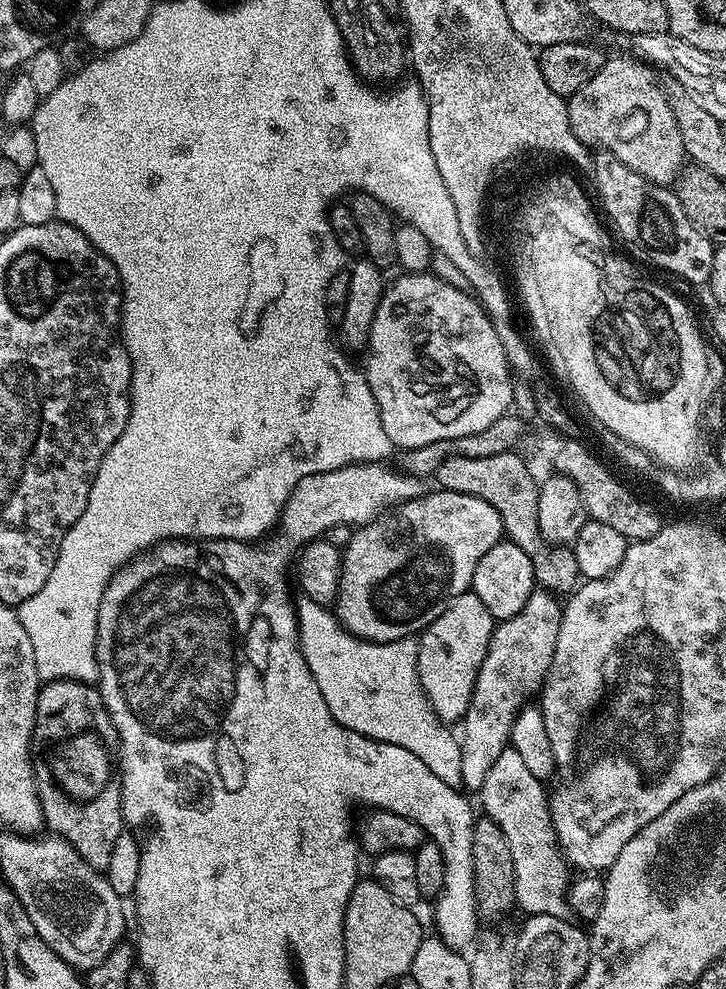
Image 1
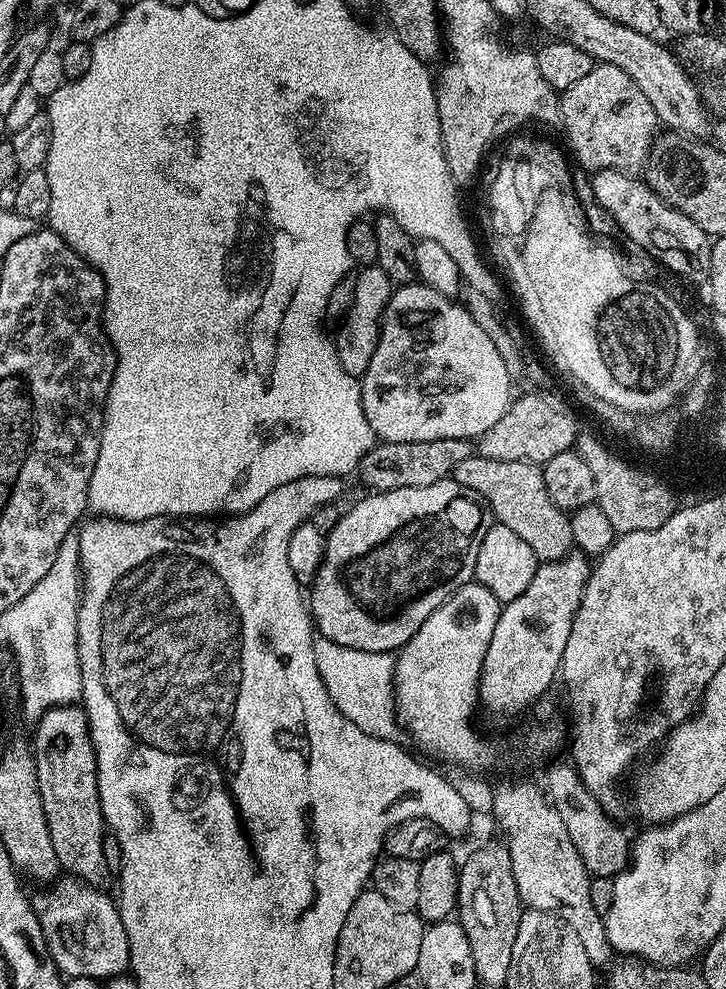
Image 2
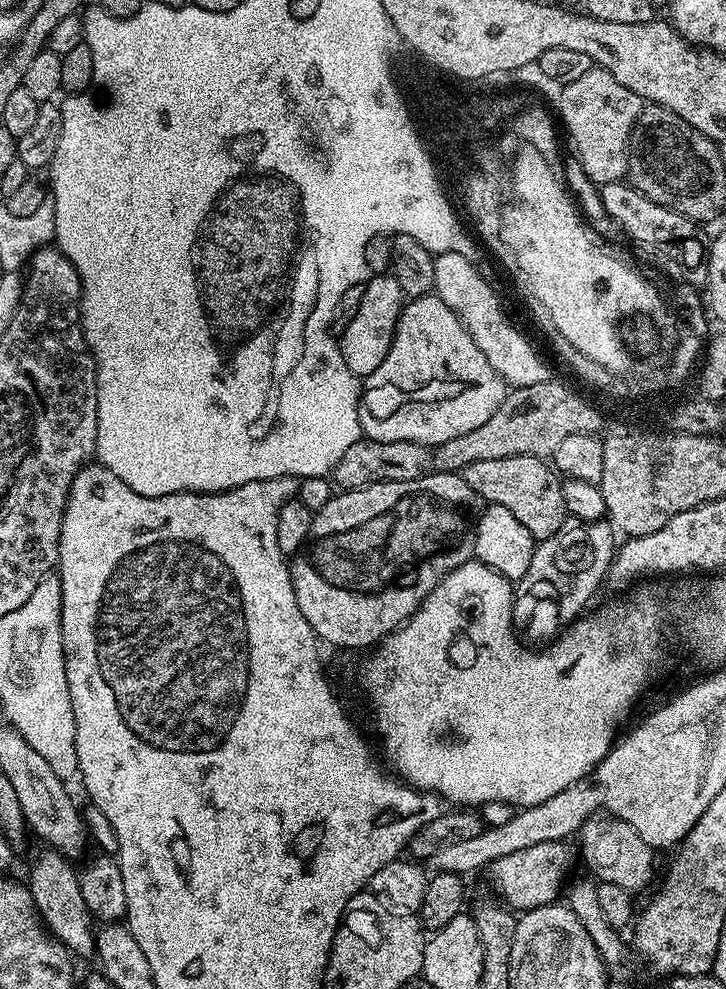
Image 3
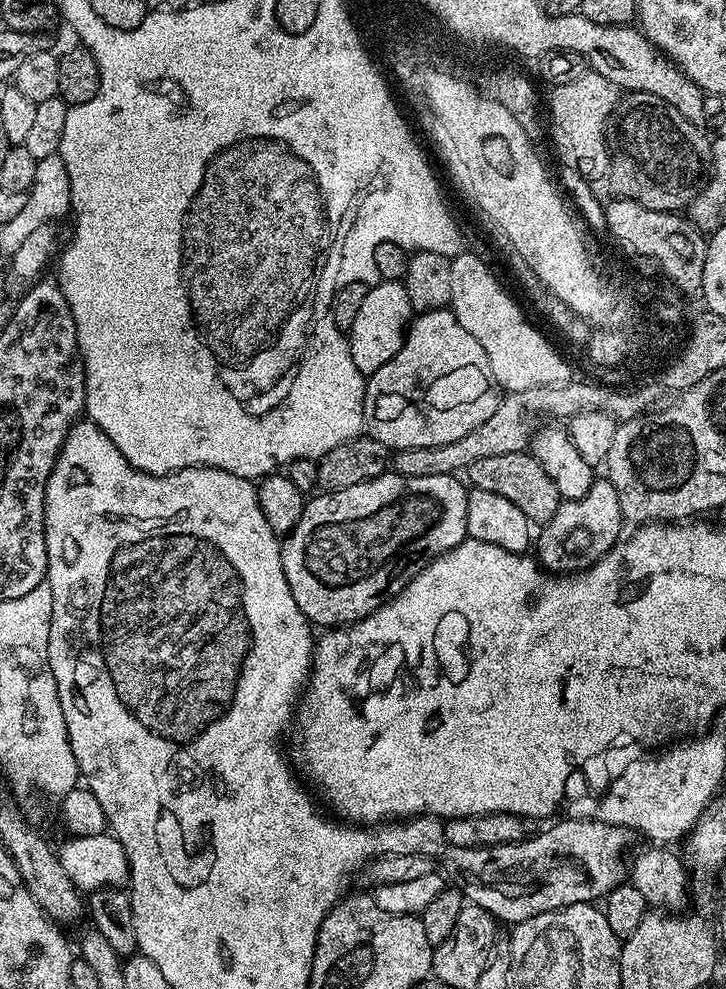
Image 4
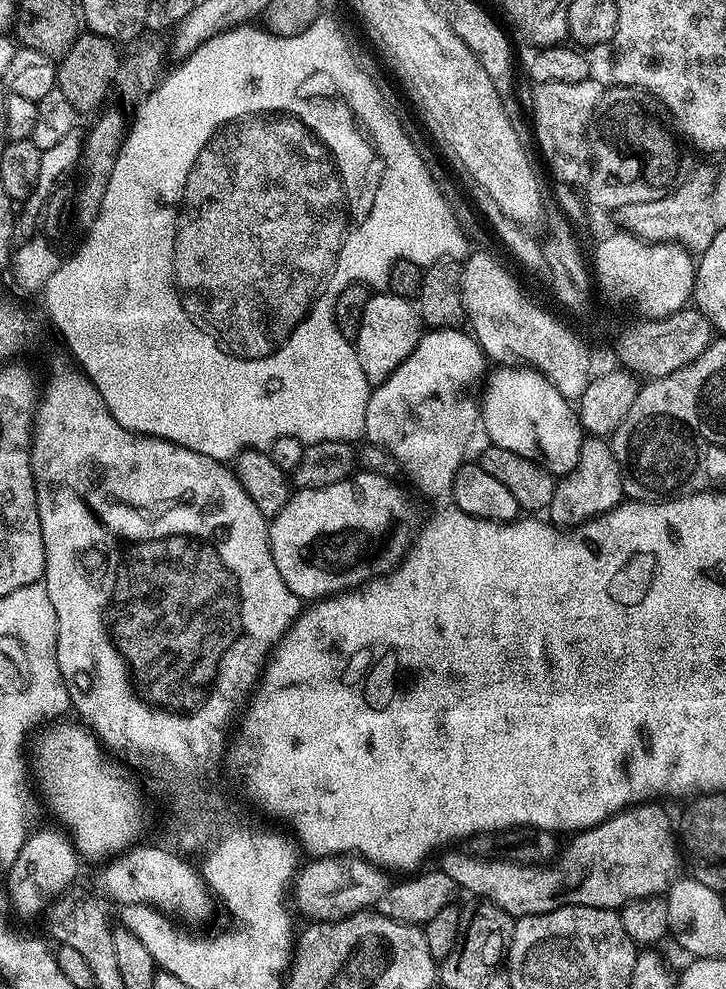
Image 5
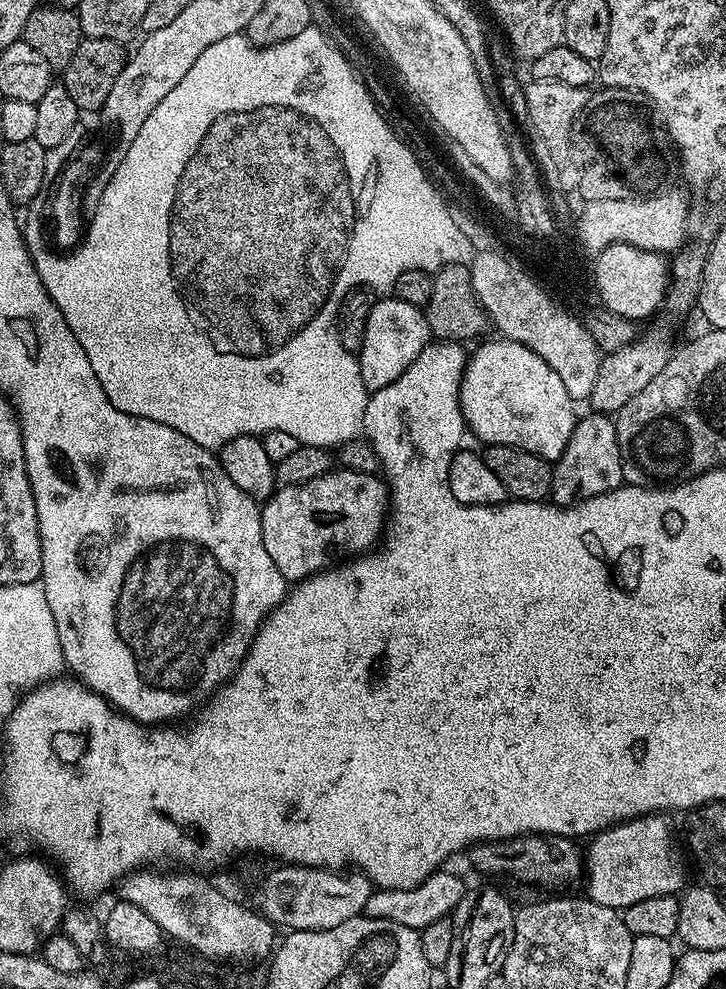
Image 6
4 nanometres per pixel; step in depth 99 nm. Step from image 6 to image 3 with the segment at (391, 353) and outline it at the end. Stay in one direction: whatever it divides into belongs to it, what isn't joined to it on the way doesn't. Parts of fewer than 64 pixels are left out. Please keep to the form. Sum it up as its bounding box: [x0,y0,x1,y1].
[338,273,404,378]

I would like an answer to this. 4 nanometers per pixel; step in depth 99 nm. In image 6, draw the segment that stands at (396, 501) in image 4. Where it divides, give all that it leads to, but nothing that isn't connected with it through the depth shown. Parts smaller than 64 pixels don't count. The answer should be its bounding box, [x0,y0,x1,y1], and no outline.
[260,470,389,582]

